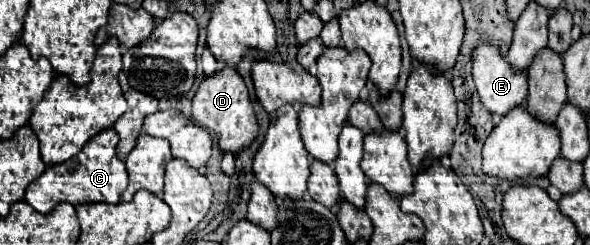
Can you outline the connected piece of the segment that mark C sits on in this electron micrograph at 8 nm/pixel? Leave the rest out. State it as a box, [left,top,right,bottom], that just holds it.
[24,129,128,213]

